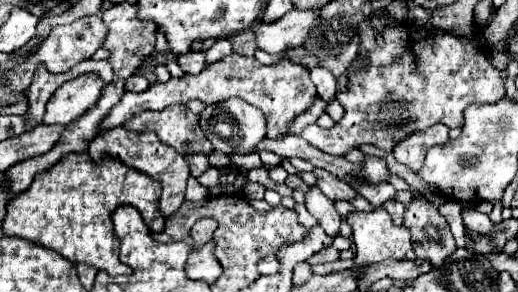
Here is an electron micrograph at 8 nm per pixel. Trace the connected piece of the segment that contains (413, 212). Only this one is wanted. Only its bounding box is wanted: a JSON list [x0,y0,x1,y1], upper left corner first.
[404,198,456,266]

